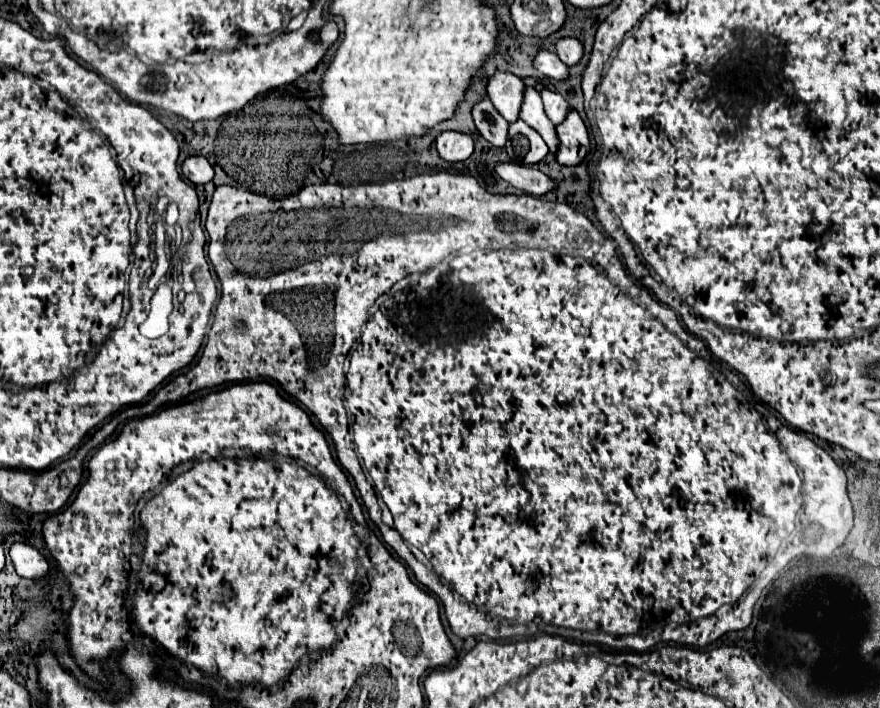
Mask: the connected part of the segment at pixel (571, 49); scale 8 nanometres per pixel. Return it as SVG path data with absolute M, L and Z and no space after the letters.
M559 38L555 42L555 54L567 64L567 66L573 66L581 60L583 56L583 46L577 38Z

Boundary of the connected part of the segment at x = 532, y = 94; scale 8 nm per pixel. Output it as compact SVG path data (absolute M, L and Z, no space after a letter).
M525 86L525 90L523 90L523 104L521 104L519 118L523 122L527 122L531 128L535 128L541 134L541 138L547 142L549 150L555 154L557 136L553 134L553 124L549 122L549 118L543 112L539 92L535 88L531 88L531 86Z

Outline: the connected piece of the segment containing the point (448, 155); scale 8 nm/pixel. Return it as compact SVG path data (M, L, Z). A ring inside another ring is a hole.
M445 130L435 138L437 152L447 162L463 162L473 152L473 140L469 134L461 134L455 130Z

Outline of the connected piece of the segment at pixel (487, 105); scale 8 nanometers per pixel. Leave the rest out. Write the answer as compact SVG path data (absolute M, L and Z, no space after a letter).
M483 96L471 110L477 132L497 148L503 148L507 142L507 120L493 108L487 96Z

